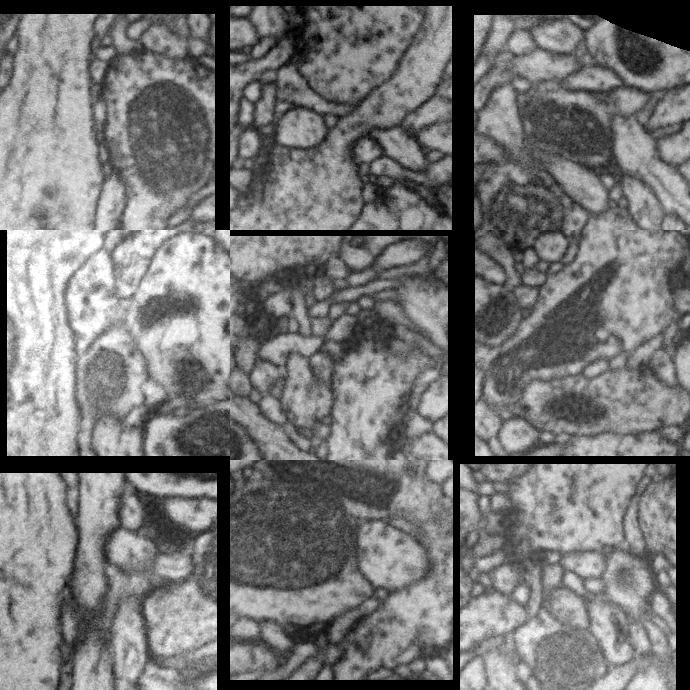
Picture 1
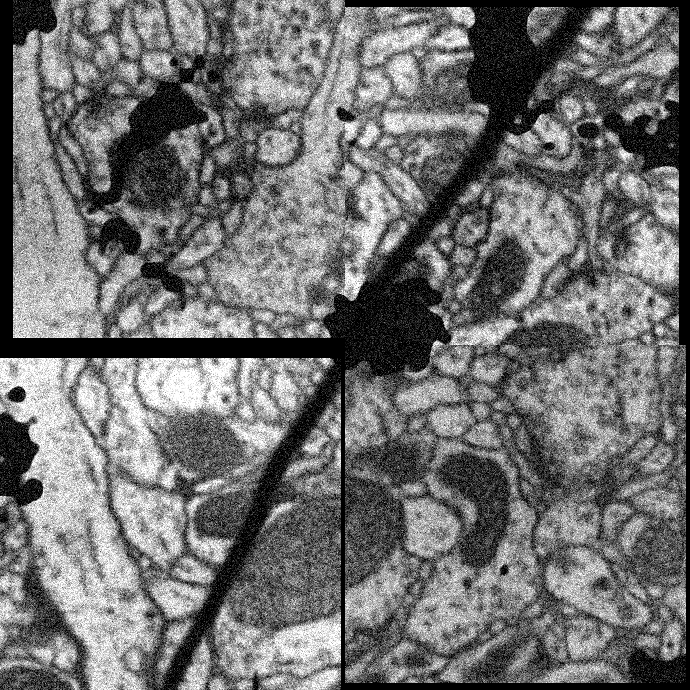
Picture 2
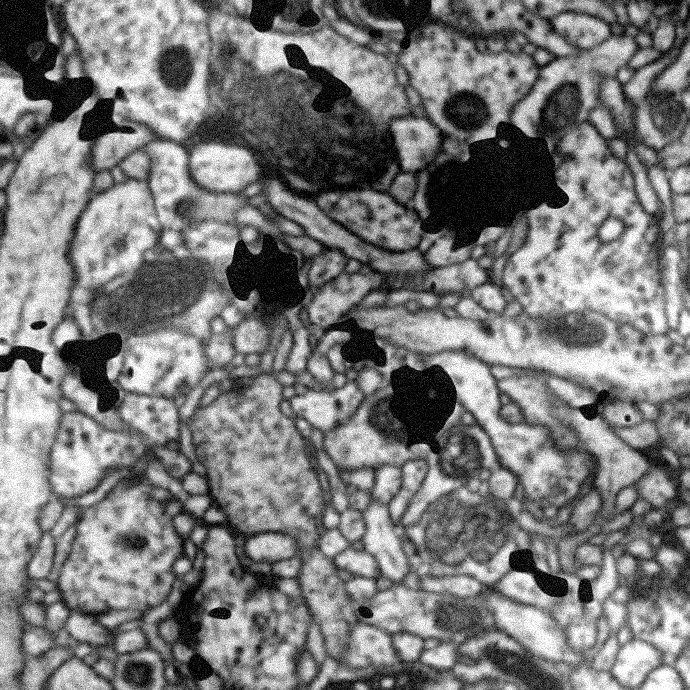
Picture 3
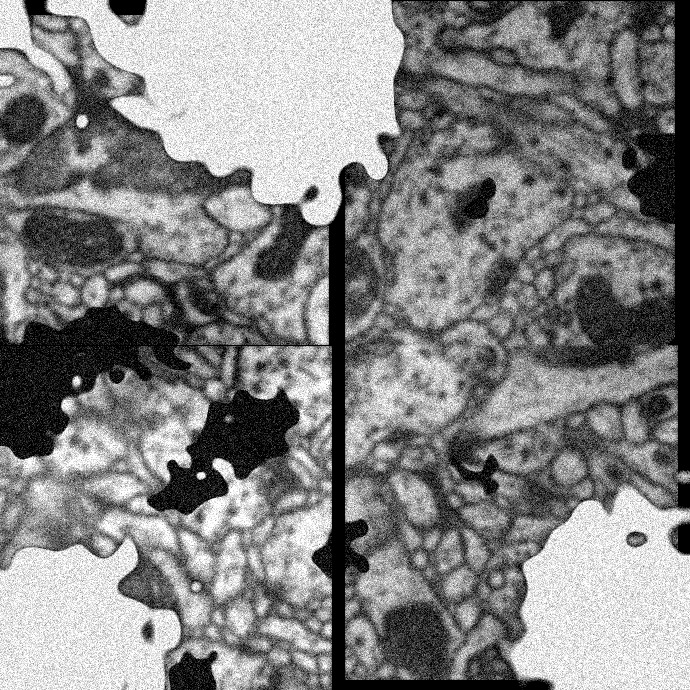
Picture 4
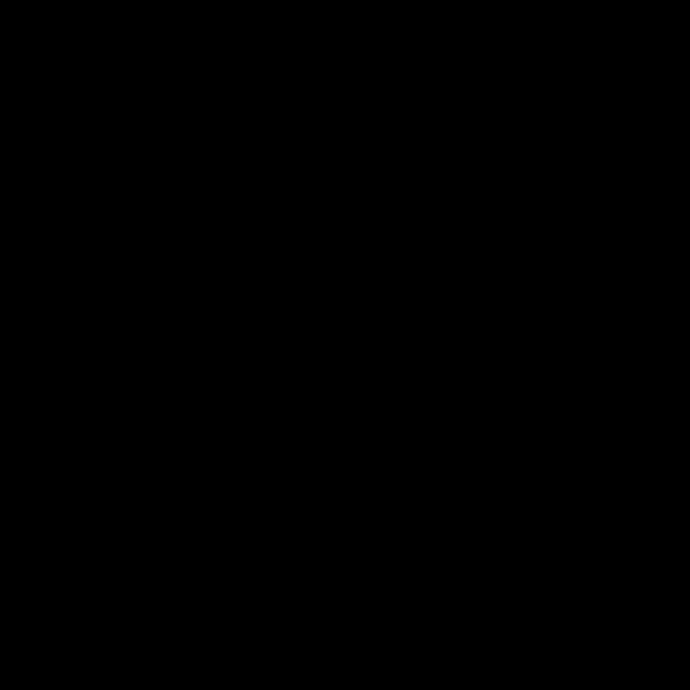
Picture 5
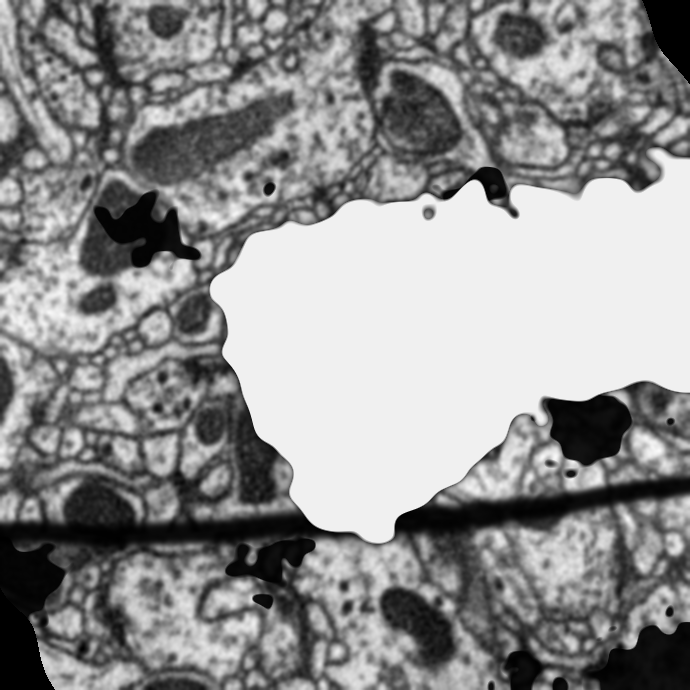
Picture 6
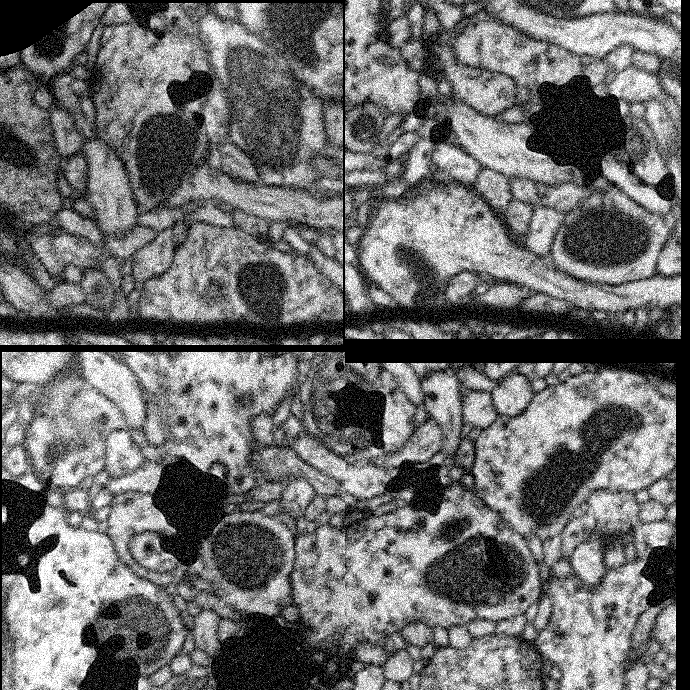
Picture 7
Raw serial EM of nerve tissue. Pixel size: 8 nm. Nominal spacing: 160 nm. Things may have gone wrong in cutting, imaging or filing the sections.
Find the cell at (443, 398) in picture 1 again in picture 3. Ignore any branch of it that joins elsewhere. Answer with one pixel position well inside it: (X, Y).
(550, 476)

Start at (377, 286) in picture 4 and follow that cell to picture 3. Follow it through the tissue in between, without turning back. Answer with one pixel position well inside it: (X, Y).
(563, 95)

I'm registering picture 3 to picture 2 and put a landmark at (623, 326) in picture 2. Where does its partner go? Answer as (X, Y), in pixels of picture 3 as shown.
(646, 344)

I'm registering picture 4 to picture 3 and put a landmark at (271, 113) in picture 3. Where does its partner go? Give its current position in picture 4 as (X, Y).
(128, 152)

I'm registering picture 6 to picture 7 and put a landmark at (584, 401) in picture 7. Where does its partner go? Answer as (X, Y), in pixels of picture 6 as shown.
(90, 332)

